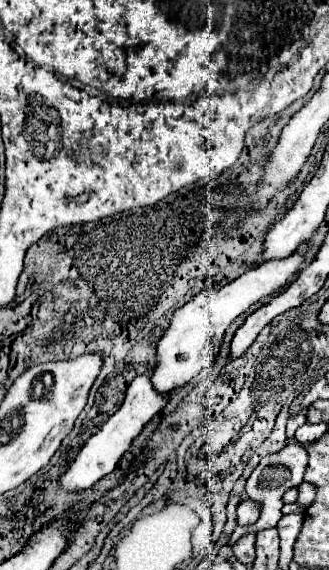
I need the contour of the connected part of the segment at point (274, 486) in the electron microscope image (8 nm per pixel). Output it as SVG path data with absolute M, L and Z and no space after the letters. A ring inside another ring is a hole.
M289 443L289 445L285 445L279 453L273 453L273 455L267 455L265 459L261 459L261 463L253 469L251 477L247 479L247 487L245 487L245 493L249 495L249 499L261 505L261 517L257 519L257 523L255 523L253 527L237 525L227 546L231 547L247 532L257 533L257 531L261 531L261 529L267 529L267 527L275 527L275 525L277 525L277 521L279 521L281 515L283 515L283 513L281 513L283 493L285 493L289 487L295 487L295 485L303 483L303 475L305 475L307 463L309 463L307 451L305 451L305 447L301 447L299 443Z

